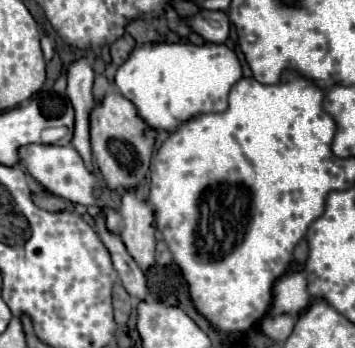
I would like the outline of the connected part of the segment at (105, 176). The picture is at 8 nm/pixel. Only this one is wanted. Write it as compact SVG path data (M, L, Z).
M111 89L103 105L91 113L91 147L99 175L107 189L139 189L149 175L151 155L157 131L151 129L137 113L137 107L119 91Z

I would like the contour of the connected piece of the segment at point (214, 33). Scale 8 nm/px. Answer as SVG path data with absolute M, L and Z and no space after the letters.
M201 11L187 21L209 43L221 45L229 37L229 17L225 11Z

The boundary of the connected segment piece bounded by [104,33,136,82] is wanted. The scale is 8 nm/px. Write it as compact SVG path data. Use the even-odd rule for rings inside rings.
M125 33L110 46L111 63L106 66L105 75L110 82L113 82L115 73L120 65L129 57L130 52L134 49L136 41L131 35Z

